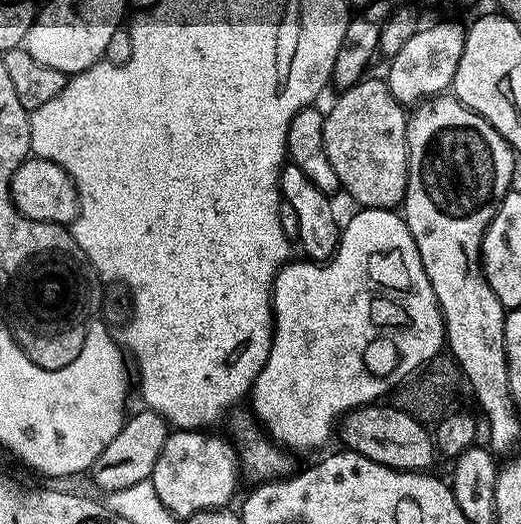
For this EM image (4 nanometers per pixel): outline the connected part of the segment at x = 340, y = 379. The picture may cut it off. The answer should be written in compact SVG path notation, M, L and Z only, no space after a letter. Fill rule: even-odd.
M365 207L357 211L357 215L348 224L346 222L343 224L340 244L336 246L336 254L331 259L324 262L303 261L304 263L289 261L276 274L276 280L272 286L272 317L274 320L272 344L258 377L252 382L250 400L252 399L252 407L256 410L257 416L255 415L255 418L262 424L263 430L279 446L292 453L312 451L315 447L322 446L331 435L333 438L342 417L349 411L383 400L380 398L387 391L389 393L395 392L409 378L407 375L411 371L417 370L416 372L419 372L435 355L441 354L446 343L444 314L440 311L440 302L436 299L432 282L426 277L426 269L422 265L418 245L410 233L410 229L404 224L403 214L397 213L395 210L372 207ZM372 287L384 287L380 291L380 299L372 299Z

